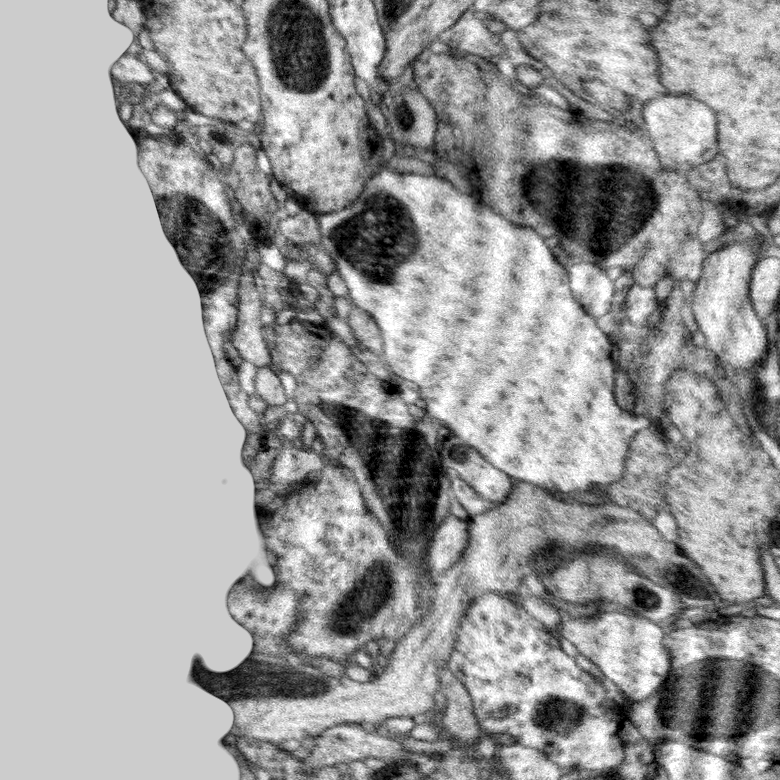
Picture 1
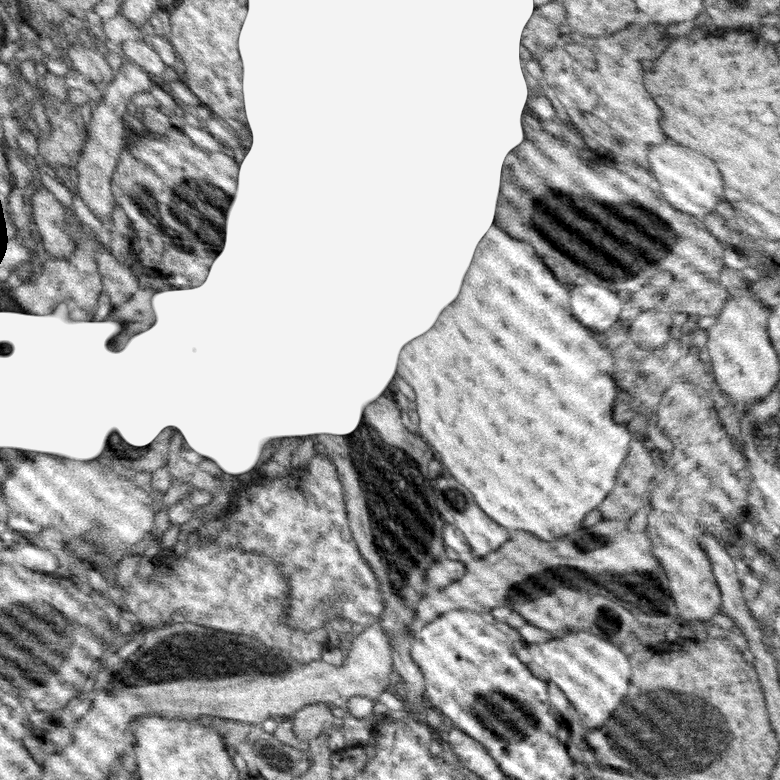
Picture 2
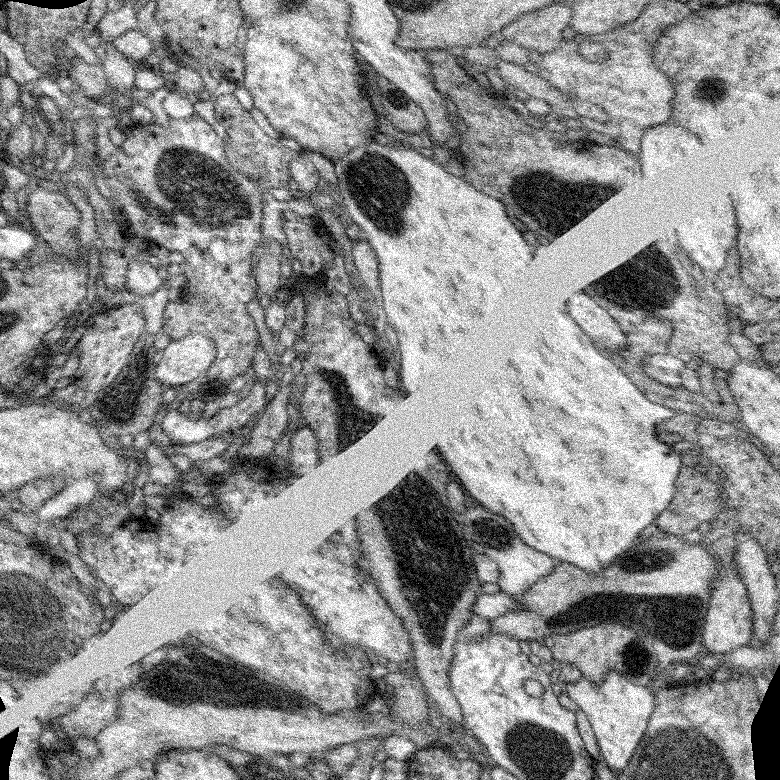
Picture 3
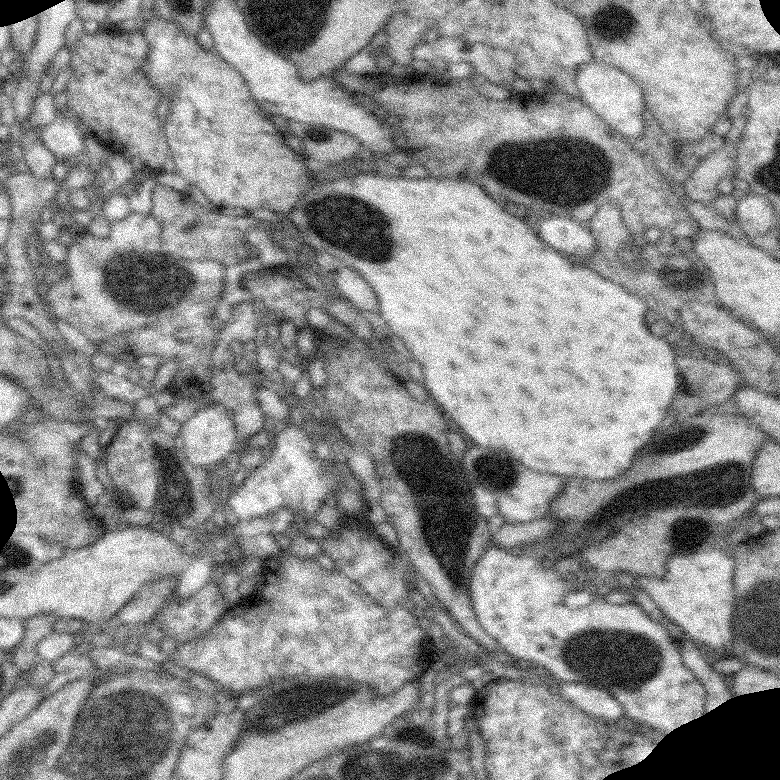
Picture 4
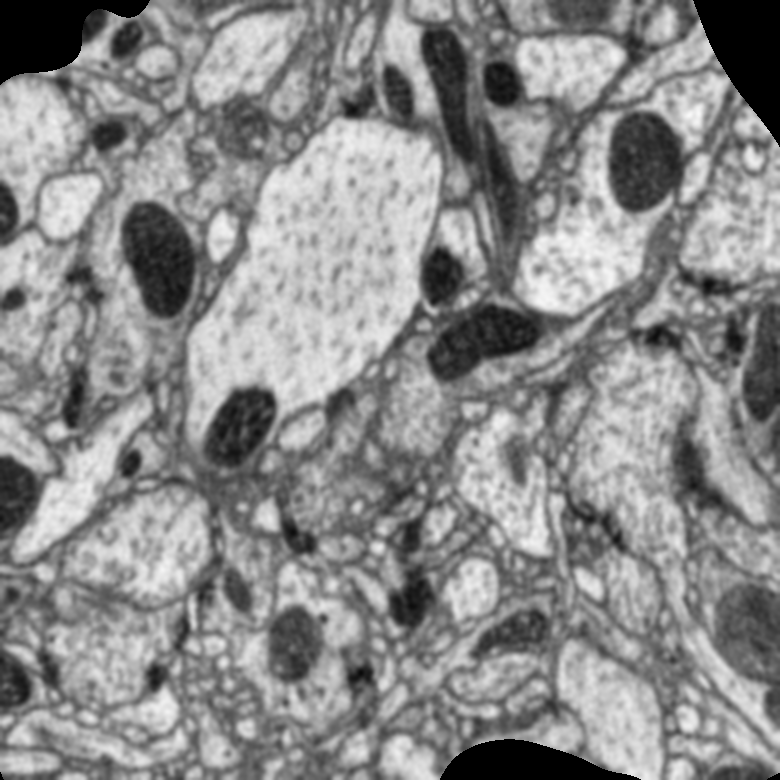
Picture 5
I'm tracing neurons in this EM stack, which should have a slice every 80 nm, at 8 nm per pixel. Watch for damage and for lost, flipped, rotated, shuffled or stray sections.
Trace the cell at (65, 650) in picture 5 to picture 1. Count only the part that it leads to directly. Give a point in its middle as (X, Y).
(198, 30)

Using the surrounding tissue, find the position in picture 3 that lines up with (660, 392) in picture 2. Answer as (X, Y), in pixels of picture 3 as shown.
(694, 425)

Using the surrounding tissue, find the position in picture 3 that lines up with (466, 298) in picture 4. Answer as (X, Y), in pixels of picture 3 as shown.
(453, 287)

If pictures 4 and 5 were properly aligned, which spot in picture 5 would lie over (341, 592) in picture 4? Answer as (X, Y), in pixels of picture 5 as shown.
(596, 432)

